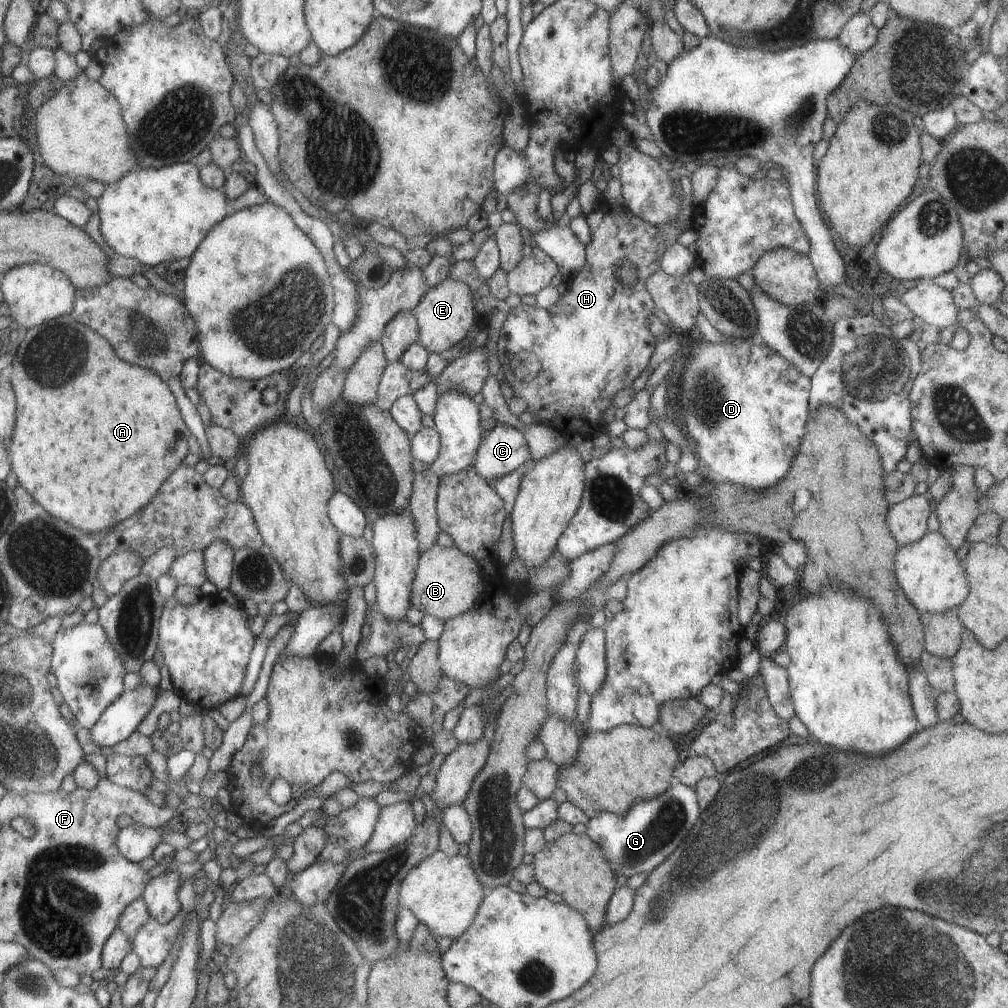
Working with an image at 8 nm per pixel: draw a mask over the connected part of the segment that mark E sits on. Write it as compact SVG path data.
M452 276L428 289L414 311L419 324L419 343L424 345L429 353L438 354L450 350L467 336L477 320L476 302L470 286L454 280Z

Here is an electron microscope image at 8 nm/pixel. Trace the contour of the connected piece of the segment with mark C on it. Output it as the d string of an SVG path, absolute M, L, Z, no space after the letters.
M497 422L478 448L473 468L489 483L518 469L528 458L526 436L514 426Z

